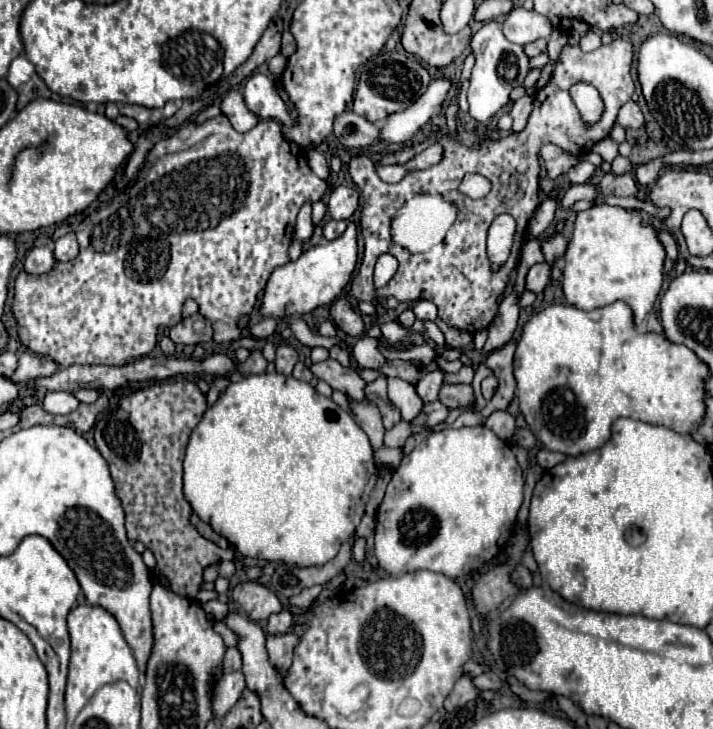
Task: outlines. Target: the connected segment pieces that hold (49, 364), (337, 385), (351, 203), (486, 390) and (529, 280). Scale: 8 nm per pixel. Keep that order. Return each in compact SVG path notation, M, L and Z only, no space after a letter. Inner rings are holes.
M26 351L26 353L22 353L18 357L18 367L16 367L14 375L12 375L12 381L28 383L28 381L32 381L36 377L48 377L54 371L56 371L56 363L52 359L40 357L36 353Z
M326 359L320 363L312 363L310 371L316 379L326 381L332 389L348 395L350 399L356 399L356 401L364 399L364 385L366 383L360 379L360 375L354 369L346 369L334 359Z
M338 185L330 193L328 213L332 215L332 219L350 219L354 215L354 211L358 209L358 203L360 203L360 195L354 187Z
M494 375L486 377L486 379L482 381L482 397L484 397L486 401L490 401L492 395L496 393L496 387L498 387L498 379L496 379Z
M542 261L530 267L526 275L526 289L534 293L542 293L550 285L550 281L552 281L552 267L546 261Z

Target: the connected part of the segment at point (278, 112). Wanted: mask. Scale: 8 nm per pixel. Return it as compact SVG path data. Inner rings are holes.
M254 73L246 79L244 85L244 103L246 107L260 119L276 119L284 125L294 125L296 121L292 121L292 117L288 115L286 103L278 97L272 79L260 73Z

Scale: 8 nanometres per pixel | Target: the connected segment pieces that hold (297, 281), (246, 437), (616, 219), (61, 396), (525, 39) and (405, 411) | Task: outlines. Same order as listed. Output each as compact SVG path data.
M348 223L346 231L340 237L310 247L296 261L290 261L288 265L278 267L270 275L268 287L264 291L264 299L260 305L260 313L264 317L284 319L288 315L304 315L320 305L332 303L350 281L356 261L358 261L356 225Z
M260 373L248 375L238 383L230 383L226 391L218 397L218 401L202 415L200 423L190 433L190 441L184 457L184 495L190 503L192 511L208 523L218 535L226 537L244 557L256 557L264 561L282 561L296 567L318 567L328 563L338 553L344 541L354 541L354 531L360 525L364 515L368 497L378 481L378 467L374 461L374 449L370 445L368 435L356 425L352 415L338 407L332 399L320 395L310 383L298 381L294 377L286 377L280 373Z
M598 205L590 211L582 211L576 217L574 233L566 251L566 267L562 279L562 291L570 305L582 311L624 301L634 315L638 327L654 309L662 287L662 263L664 247L656 237L656 229L642 223L638 211L626 211L622 207Z
M58 391L58 393L48 393L42 405L52 415L68 415L80 405L80 401L68 391Z
M514 7L504 19L504 35L508 41L518 45L528 45L540 37L550 37L554 25L544 15L528 11L524 7Z
M388 379L388 397L398 407L404 421L410 422L420 413L422 401L410 383L402 379Z

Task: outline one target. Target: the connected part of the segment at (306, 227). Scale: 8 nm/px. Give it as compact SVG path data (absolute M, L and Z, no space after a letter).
M304 203L302 209L300 209L300 213L298 213L298 221L296 221L296 239L298 241L306 241L312 235L312 231L314 231L310 213L312 213L312 205Z

